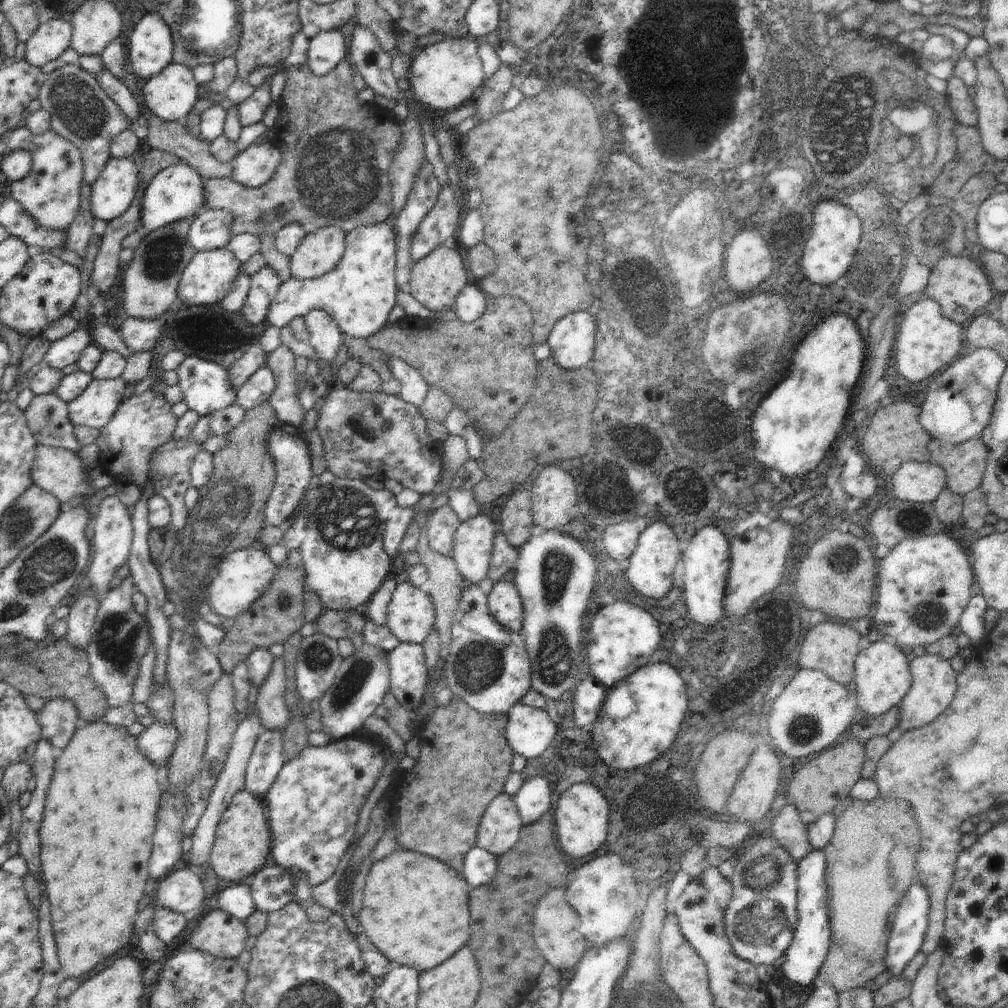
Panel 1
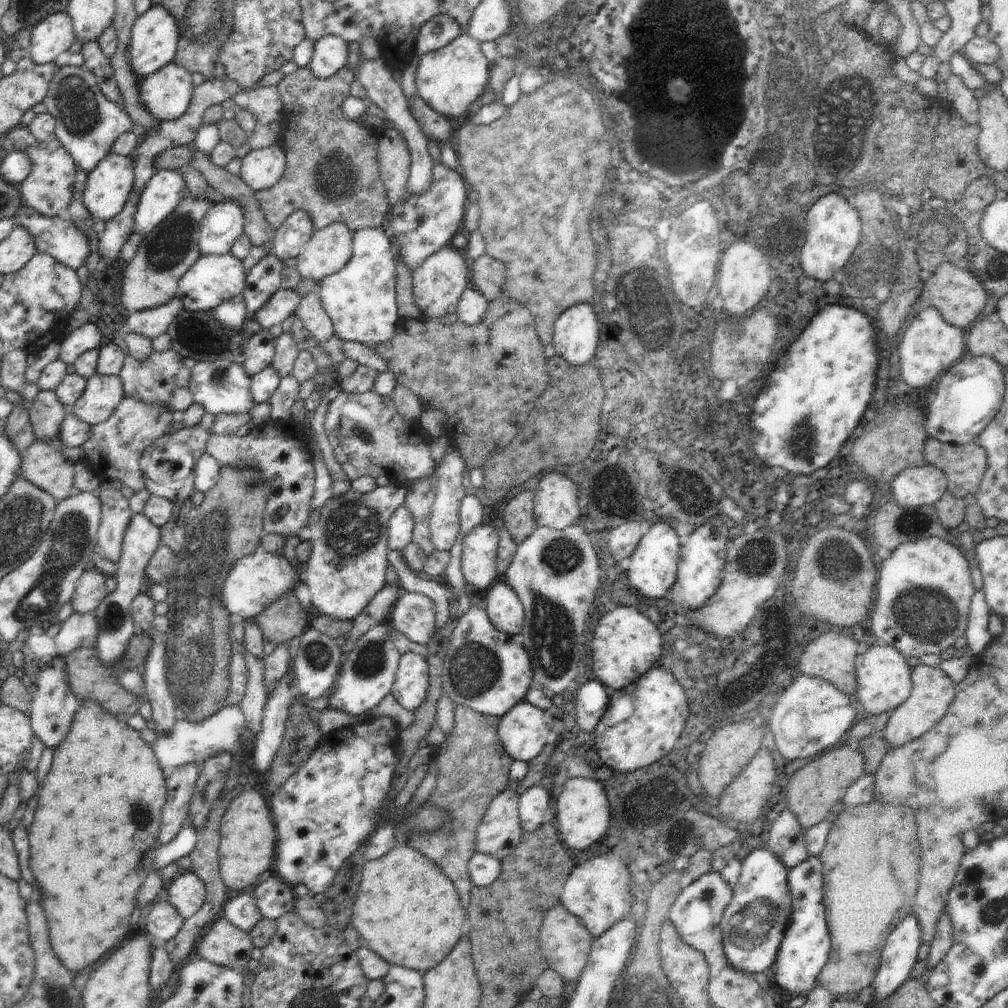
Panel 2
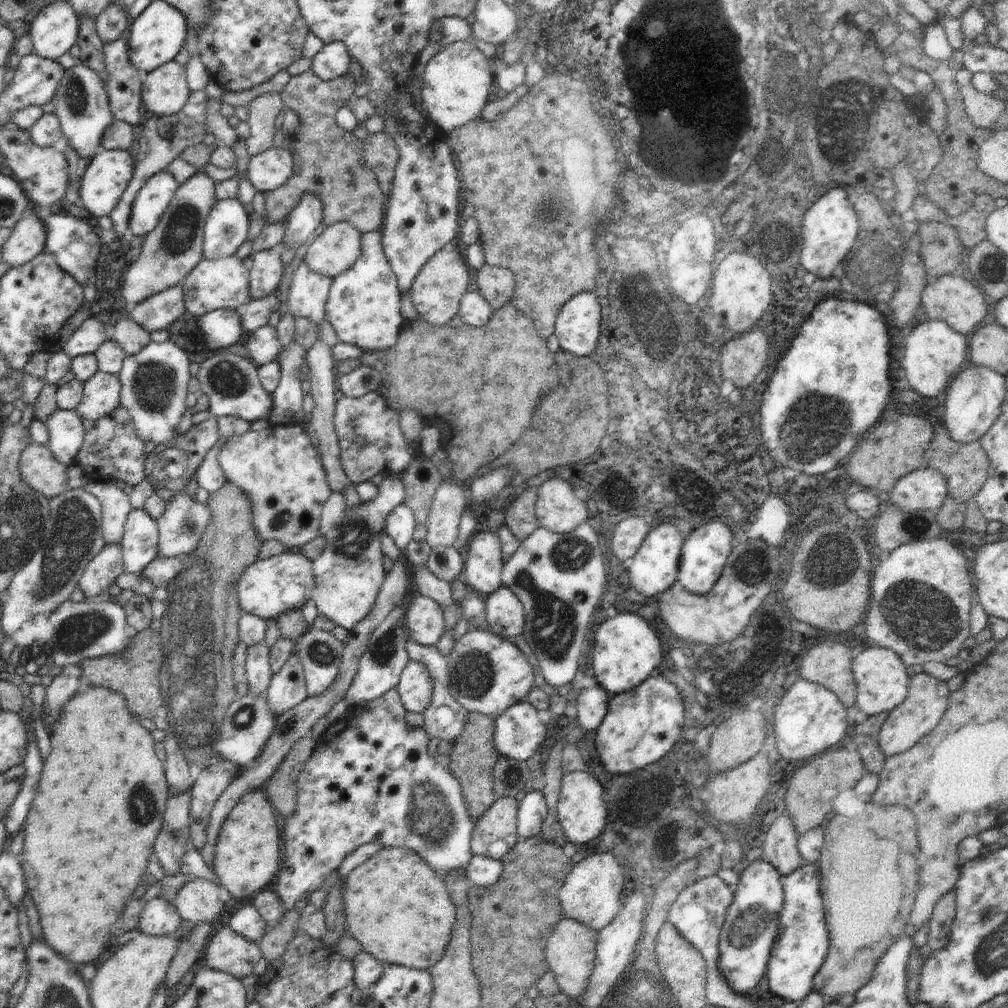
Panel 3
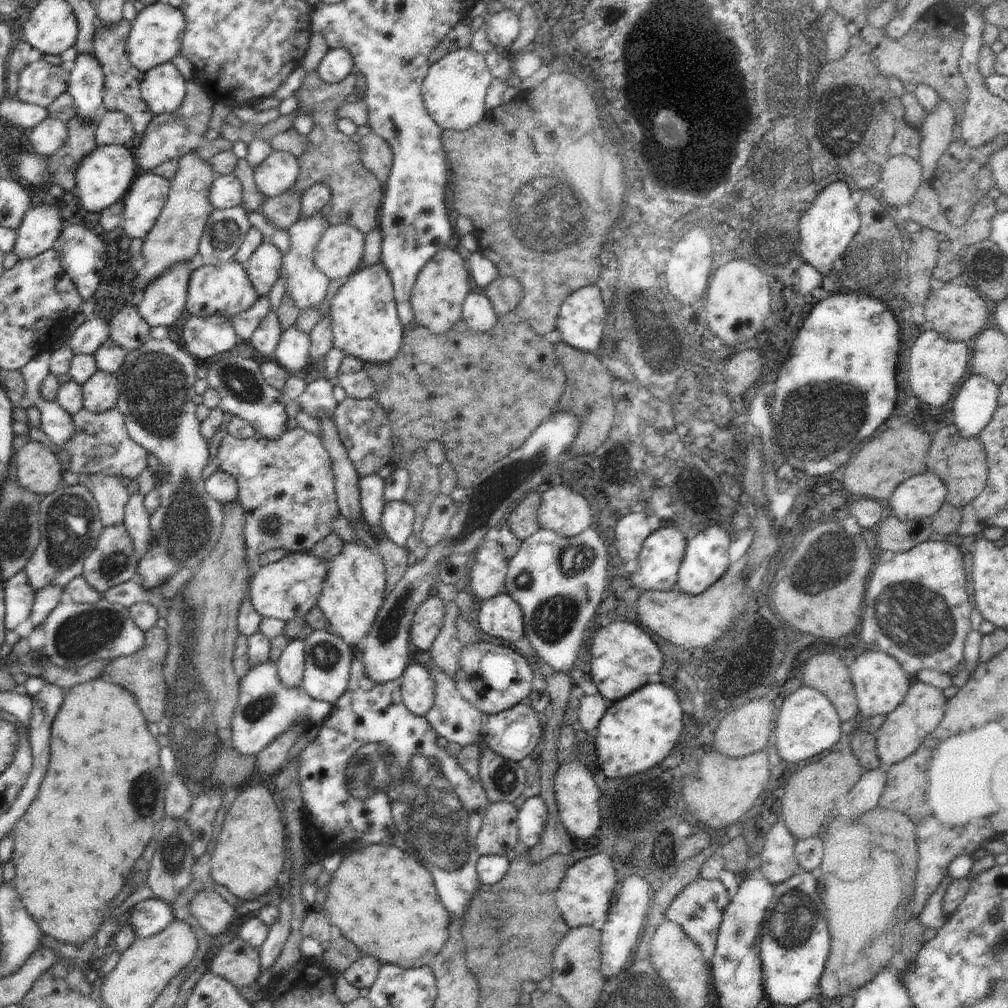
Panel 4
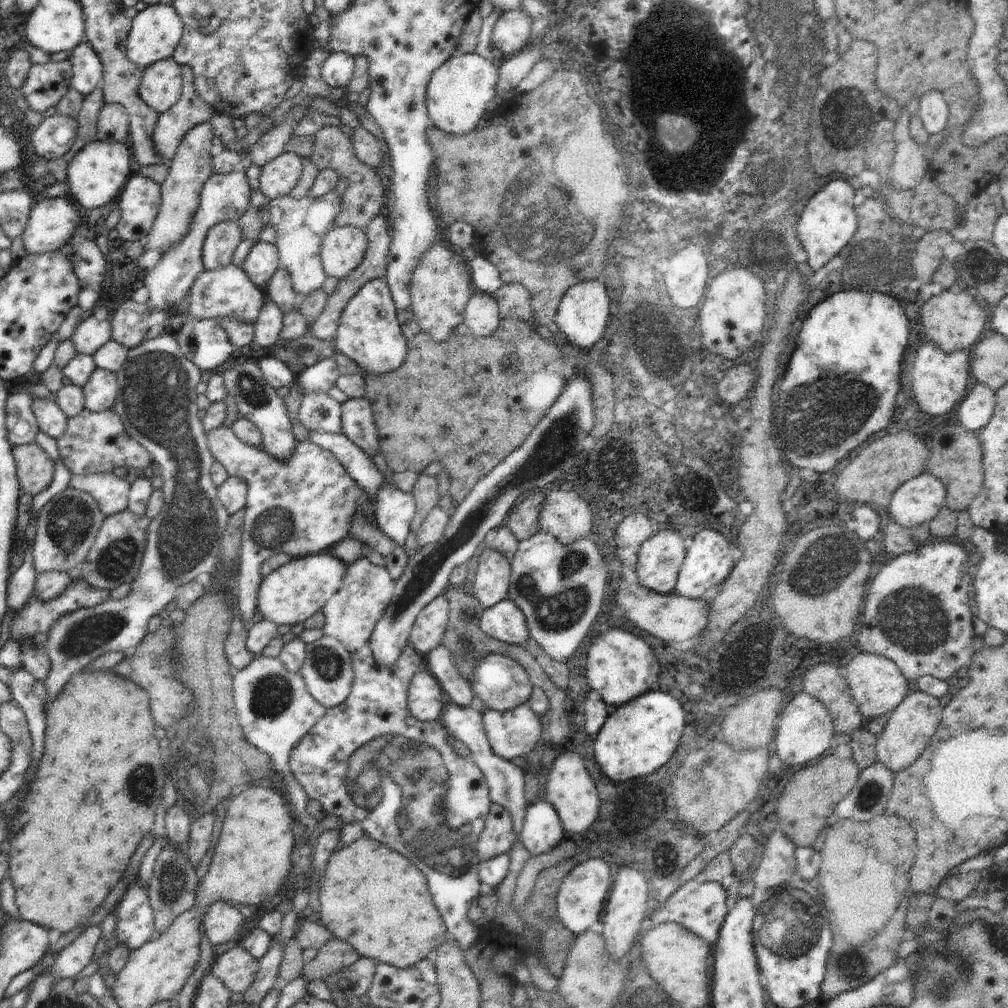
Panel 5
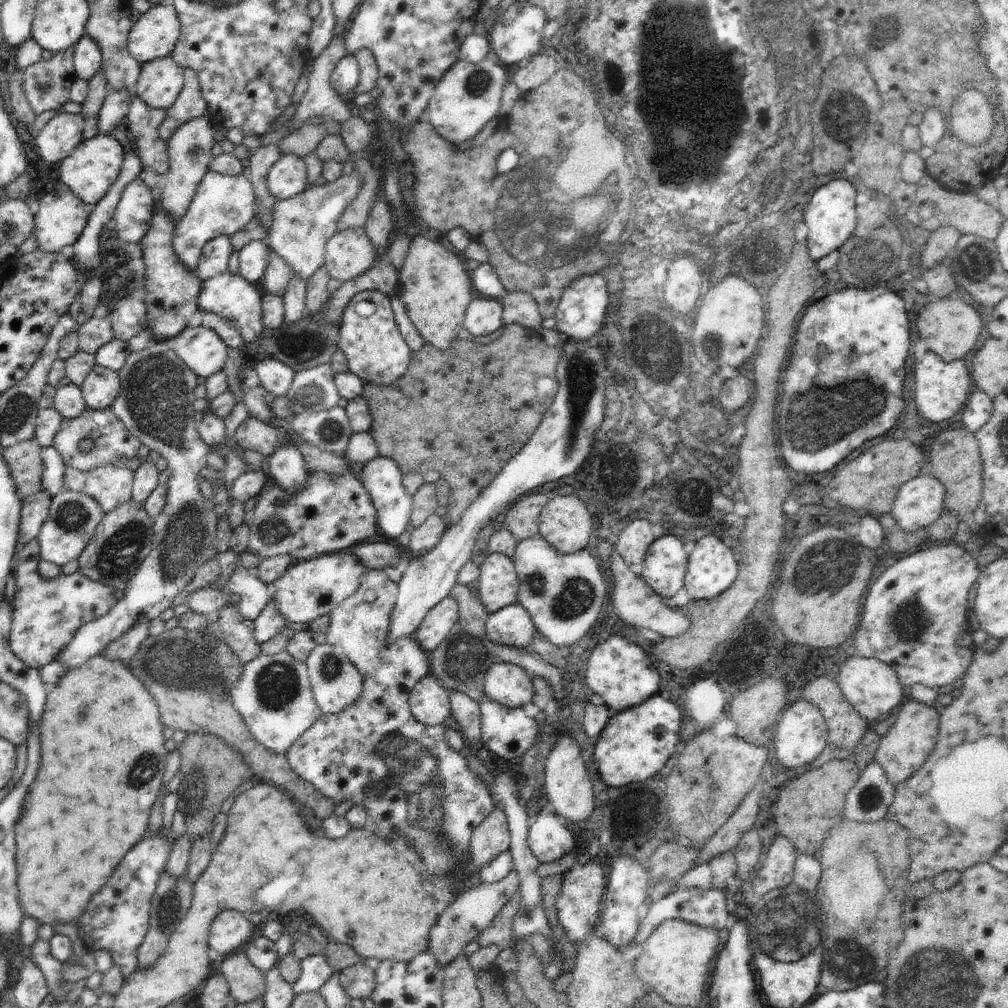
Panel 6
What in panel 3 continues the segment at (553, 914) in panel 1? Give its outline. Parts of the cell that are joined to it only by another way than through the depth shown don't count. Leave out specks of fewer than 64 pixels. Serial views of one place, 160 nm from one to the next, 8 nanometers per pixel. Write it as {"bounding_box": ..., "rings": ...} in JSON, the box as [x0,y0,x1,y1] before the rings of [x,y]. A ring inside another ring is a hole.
{"bounding_box":[545,918,598,1000],"rings":[[[563,918],[549,936],[545,957],[549,968],[554,971],[559,990],[569,998],[580,1000],[585,994],[595,967],[595,950],[598,931],[574,919]]]}

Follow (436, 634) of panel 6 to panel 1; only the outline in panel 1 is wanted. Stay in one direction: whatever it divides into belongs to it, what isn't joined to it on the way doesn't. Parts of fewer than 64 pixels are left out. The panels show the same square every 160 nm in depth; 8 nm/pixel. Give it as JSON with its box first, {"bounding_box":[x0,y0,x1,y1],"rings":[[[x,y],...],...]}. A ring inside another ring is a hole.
{"bounding_box":[385,582,435,644],"rings":[[[409,582],[397,584],[387,607],[385,625],[401,643],[422,644],[435,623],[431,596]]]}

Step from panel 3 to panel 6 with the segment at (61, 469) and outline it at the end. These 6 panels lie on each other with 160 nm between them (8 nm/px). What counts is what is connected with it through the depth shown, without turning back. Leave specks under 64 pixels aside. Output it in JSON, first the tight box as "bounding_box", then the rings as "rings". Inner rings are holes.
{"bounding_box":[3,438,45,501],"rings":[[[34,438],[3,450],[3,459],[8,462],[12,480],[17,488],[16,496],[21,501],[42,490],[41,480],[45,472],[42,449]]]}

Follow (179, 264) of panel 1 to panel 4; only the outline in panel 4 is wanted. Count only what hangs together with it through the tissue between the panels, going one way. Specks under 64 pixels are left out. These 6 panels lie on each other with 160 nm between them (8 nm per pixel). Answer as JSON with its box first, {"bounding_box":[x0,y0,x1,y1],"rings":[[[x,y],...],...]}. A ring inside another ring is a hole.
{"bounding_box":[130,151,219,292],"rings":[[[194,151],[180,158],[180,166],[176,176],[170,181],[170,192],[167,202],[156,224],[143,240],[141,256],[145,258],[143,268],[137,272],[130,282],[135,292],[145,290],[152,280],[160,278],[166,270],[182,262],[190,262],[199,254],[199,244],[203,236],[210,214],[213,212],[209,194],[212,184],[219,175],[215,173],[209,162],[200,160]]]}

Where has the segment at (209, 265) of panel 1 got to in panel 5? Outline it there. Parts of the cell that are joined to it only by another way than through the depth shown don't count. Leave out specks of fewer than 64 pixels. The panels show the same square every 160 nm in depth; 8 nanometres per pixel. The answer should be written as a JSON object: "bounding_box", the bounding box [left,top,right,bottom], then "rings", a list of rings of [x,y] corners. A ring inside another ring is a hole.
{"bounding_box":[187,263,266,325],"rings":[[[230,263],[219,269],[204,270],[189,290],[190,303],[187,317],[196,319],[217,319],[232,317],[236,320],[254,325],[260,309],[266,301],[263,288],[257,287],[248,275],[236,265]]]}

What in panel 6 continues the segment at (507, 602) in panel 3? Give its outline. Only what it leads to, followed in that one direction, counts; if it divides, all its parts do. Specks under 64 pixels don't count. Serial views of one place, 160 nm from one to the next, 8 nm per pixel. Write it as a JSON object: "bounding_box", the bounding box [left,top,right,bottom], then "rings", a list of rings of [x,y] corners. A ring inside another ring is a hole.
{"bounding_box":[485,603,536,649],"rings":[[[514,603],[489,614],[485,631],[495,645],[526,649],[536,628],[530,613],[520,603]]]}

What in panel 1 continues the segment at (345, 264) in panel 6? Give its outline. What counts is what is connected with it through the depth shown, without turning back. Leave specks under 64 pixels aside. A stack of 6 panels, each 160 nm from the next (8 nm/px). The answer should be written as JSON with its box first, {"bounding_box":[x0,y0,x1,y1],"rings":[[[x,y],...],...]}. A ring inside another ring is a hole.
{"bounding_box":[291,225,346,279],"rings":[[[334,225],[307,233],[291,256],[291,276],[297,279],[317,279],[336,268],[345,251],[346,235]]]}

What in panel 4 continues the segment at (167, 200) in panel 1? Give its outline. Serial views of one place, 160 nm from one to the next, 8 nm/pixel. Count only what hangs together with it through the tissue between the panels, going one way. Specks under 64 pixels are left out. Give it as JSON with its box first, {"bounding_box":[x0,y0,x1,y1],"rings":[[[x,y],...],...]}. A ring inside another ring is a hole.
{"bounding_box":[122,172,170,239],"rings":[[[147,172],[138,176],[122,199],[124,213],[122,230],[132,239],[142,239],[160,217],[170,192],[170,180]]]}

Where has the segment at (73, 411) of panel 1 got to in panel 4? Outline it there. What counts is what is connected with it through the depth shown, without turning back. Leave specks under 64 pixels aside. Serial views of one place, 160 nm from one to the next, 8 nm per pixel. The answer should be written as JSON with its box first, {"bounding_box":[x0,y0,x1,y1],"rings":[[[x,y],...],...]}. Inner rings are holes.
{"bounding_box":[82,371,118,413],"rings":[[[97,371],[82,385],[83,409],[102,413],[117,406],[118,382],[114,373]]]}

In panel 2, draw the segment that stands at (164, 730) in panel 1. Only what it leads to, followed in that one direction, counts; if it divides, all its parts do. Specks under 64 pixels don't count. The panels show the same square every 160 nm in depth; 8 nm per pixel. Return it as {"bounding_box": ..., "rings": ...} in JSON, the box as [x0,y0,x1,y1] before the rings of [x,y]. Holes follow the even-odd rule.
{"bounding_box":[152,705,247,770],"rings":[[[226,705],[224,708],[220,708],[215,715],[212,715],[200,724],[179,720],[176,721],[174,728],[168,734],[160,735],[157,730],[155,730],[158,738],[156,738],[156,741],[152,743],[152,748],[162,770],[168,767],[187,765],[188,763],[194,763],[198,766],[202,766],[207,760],[210,760],[210,758],[214,755],[220,754],[222,751],[236,755],[239,752],[239,739],[243,738],[243,733],[246,730],[247,722],[245,720],[245,714],[242,707],[240,705]]]}

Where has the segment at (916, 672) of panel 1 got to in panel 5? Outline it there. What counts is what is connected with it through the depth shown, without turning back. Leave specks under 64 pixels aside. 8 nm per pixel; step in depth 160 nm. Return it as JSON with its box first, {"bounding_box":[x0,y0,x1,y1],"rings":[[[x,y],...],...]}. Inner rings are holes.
{"bounding_box":[875,691,943,774],"rings":[[[922,691],[906,695],[896,710],[890,713],[888,724],[878,736],[875,750],[877,760],[884,763],[894,774],[913,765],[930,744],[942,720],[942,713],[943,708],[935,696]]]}

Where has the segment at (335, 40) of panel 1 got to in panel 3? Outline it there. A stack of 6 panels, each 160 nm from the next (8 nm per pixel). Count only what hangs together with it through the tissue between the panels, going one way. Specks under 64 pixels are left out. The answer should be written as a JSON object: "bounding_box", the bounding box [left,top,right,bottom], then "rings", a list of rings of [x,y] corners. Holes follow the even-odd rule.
{"bounding_box":[311,41,351,81],"rings":[[[332,41],[322,47],[314,56],[311,69],[323,81],[331,81],[346,75],[350,68],[351,56],[342,41]]]}

